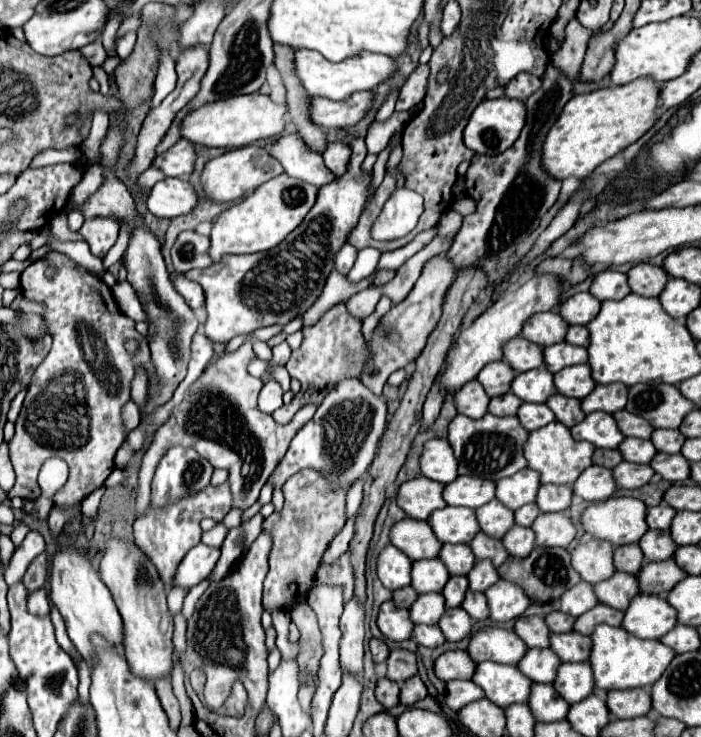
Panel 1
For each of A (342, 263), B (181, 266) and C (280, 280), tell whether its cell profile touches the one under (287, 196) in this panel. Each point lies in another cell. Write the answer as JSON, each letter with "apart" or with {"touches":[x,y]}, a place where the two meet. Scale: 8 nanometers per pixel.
{"A":"apart","B":{"touches":[208,248]},"C":{"touches":[275,245]}}

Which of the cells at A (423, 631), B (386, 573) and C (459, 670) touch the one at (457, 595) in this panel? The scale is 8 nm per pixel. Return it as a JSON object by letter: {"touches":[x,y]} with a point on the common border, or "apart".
{"A":"apart","B":"apart","C":"apart"}

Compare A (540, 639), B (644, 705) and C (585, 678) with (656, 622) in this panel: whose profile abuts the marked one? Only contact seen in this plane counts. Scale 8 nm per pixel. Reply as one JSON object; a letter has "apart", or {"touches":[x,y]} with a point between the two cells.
{"A":"apart","B":"apart","C":"apart"}

